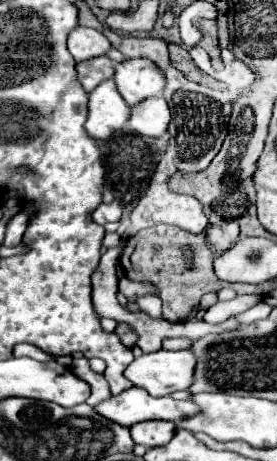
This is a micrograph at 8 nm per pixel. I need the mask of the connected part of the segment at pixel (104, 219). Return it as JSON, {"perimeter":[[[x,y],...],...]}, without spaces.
{"perimeter":[[[117,201],[113,203],[101,203],[95,213],[93,213],[93,219],[95,223],[99,225],[105,225],[105,223],[111,223],[111,221],[119,221],[121,219],[121,207]]]}

